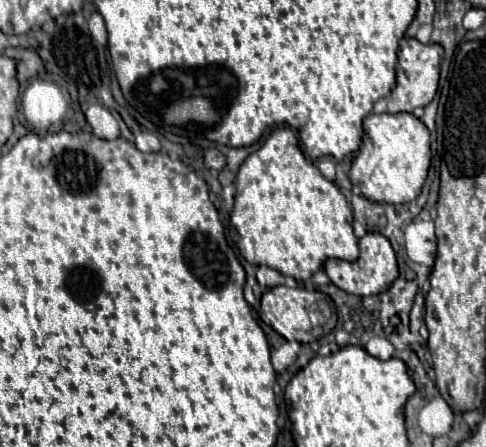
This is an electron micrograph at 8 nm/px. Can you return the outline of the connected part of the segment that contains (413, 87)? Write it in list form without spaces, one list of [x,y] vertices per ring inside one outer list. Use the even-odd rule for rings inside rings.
[[[404,39],[398,51],[398,67],[396,67],[396,87],[386,97],[388,113],[412,113],[416,107],[426,107],[438,89],[440,77],[440,61],[444,49],[440,45],[422,45],[416,39]]]

